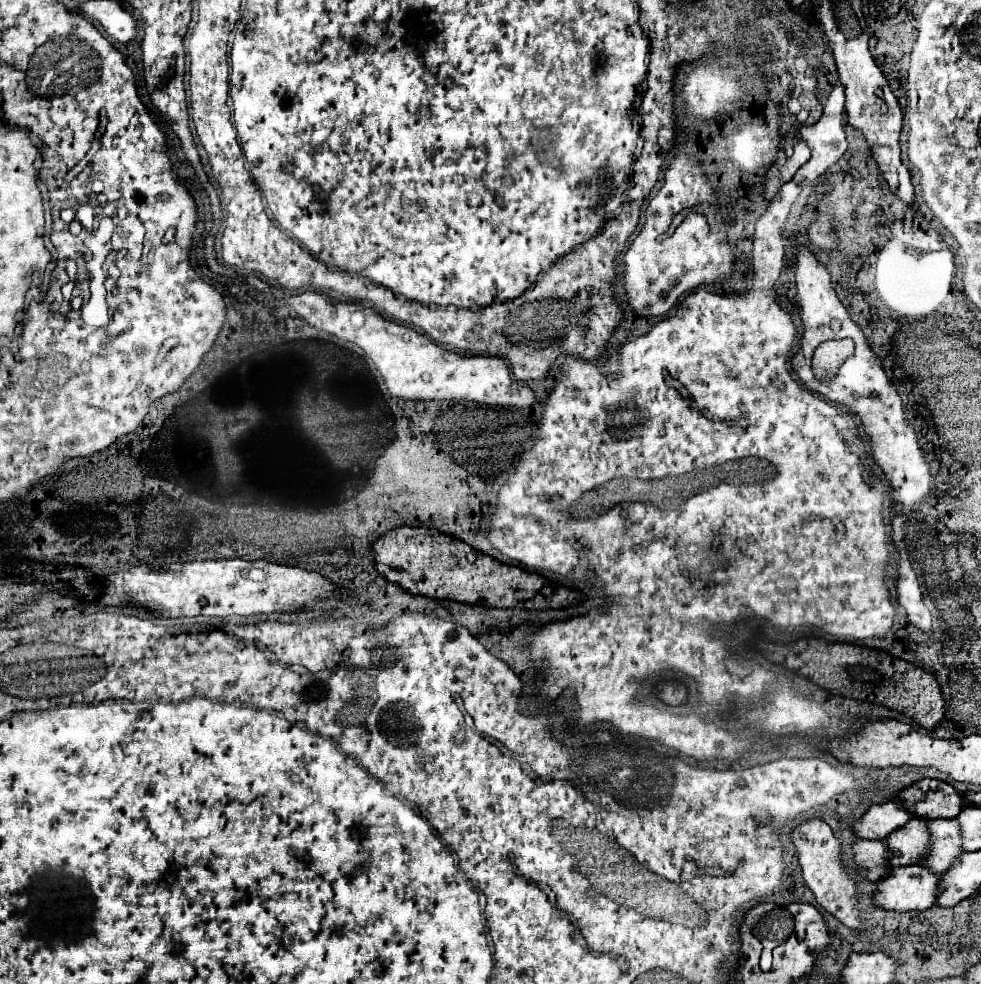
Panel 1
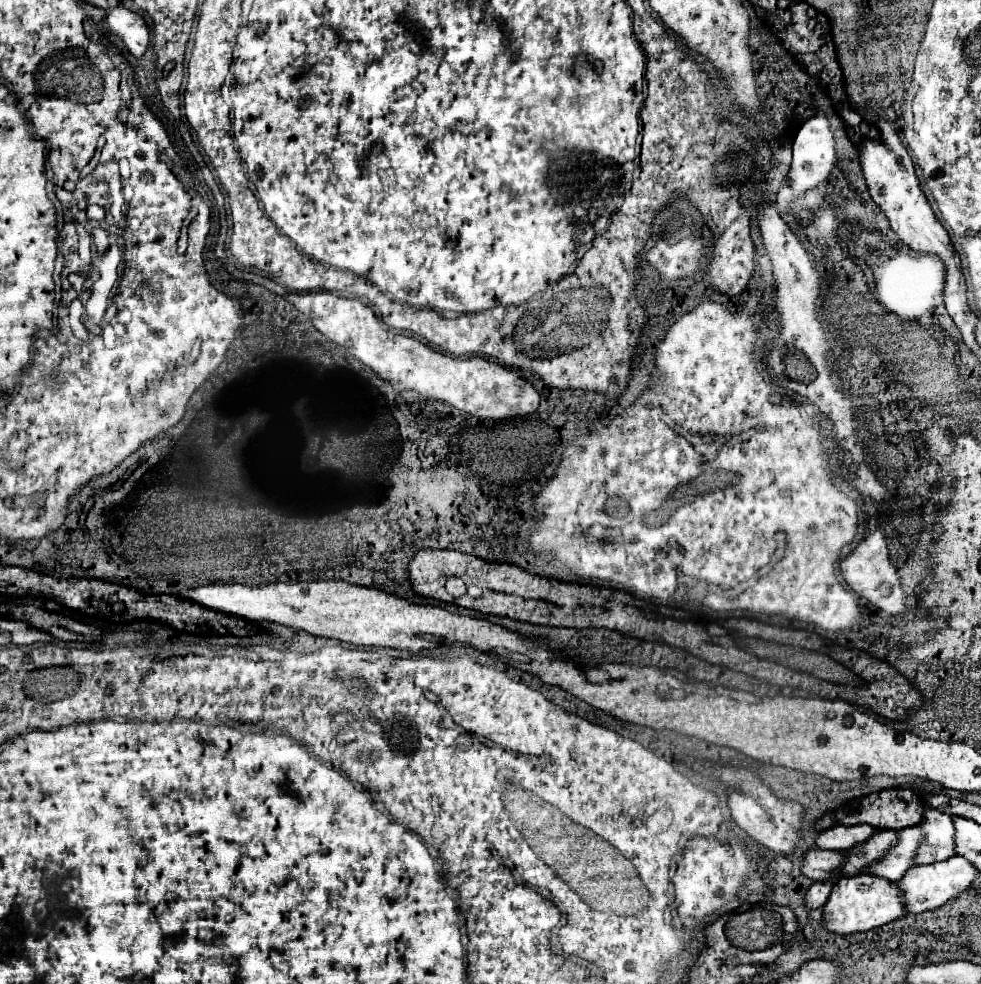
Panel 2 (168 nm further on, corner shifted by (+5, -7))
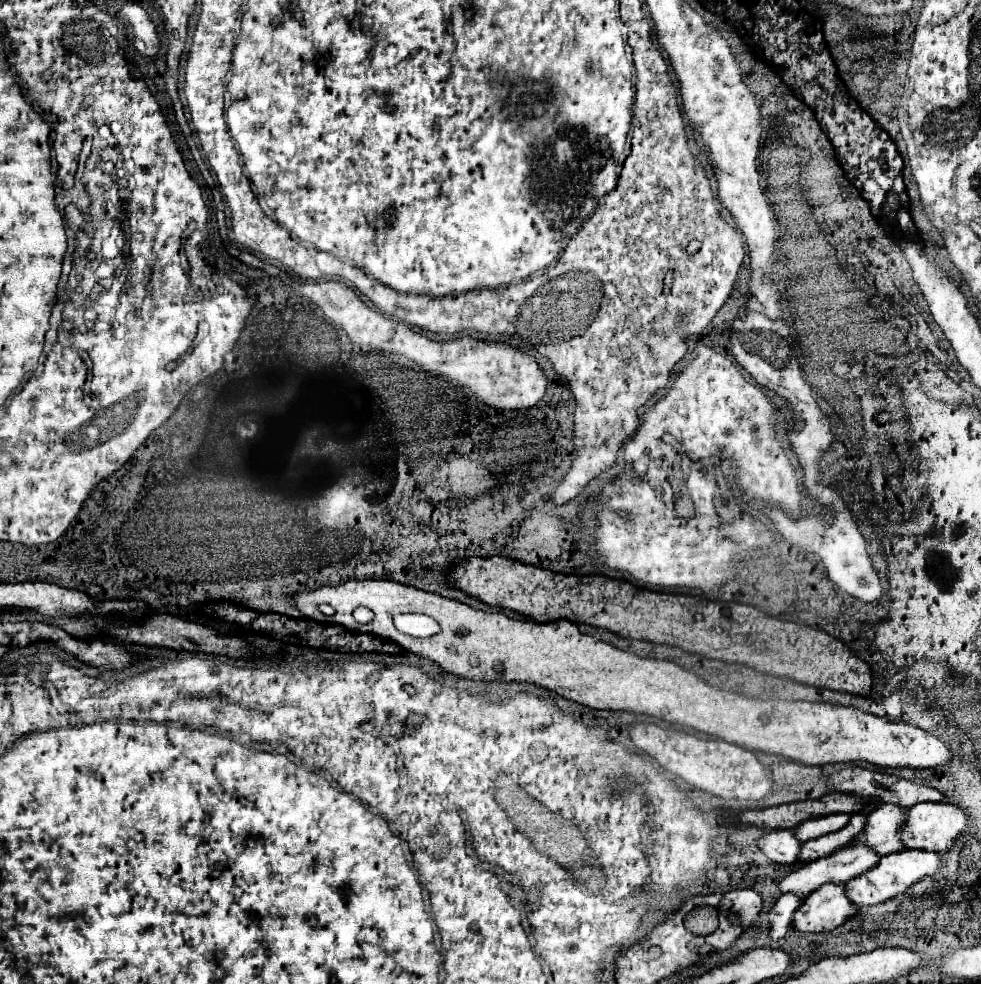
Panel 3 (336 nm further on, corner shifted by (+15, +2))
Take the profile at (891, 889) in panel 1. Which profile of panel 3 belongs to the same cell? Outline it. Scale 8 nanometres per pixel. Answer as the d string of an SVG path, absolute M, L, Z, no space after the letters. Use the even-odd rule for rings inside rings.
M824 883L798 907L792 927L798 931L832 931L858 913L858 905L846 897L844 883Z

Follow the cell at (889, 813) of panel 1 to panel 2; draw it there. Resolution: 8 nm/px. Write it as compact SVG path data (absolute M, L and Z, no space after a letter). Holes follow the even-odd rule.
M856 824L856 826L832 826L816 838L818 848L826 850L848 850L850 846L866 842L874 834L872 826Z

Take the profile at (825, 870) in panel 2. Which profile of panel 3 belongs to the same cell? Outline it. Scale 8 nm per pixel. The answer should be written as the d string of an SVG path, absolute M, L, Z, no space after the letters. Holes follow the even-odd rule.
M778 829L778 831L766 833L758 841L758 847L764 851L764 855L772 863L792 867L798 863L798 853L800 853L802 843L796 839L796 835L790 829Z

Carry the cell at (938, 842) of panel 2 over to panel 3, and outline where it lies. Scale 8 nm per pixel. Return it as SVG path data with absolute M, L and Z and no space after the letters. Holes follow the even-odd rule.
M886 803L868 815L868 829L856 841L868 841L880 855L900 853L906 849L902 841L902 829L908 821L908 809Z

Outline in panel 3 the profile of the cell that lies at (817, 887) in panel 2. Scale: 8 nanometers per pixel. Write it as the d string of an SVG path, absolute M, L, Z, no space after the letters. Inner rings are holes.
M784 893L776 905L769 912L769 936L773 941L778 941L788 932L792 923L793 915L802 905L802 897L796 893Z

